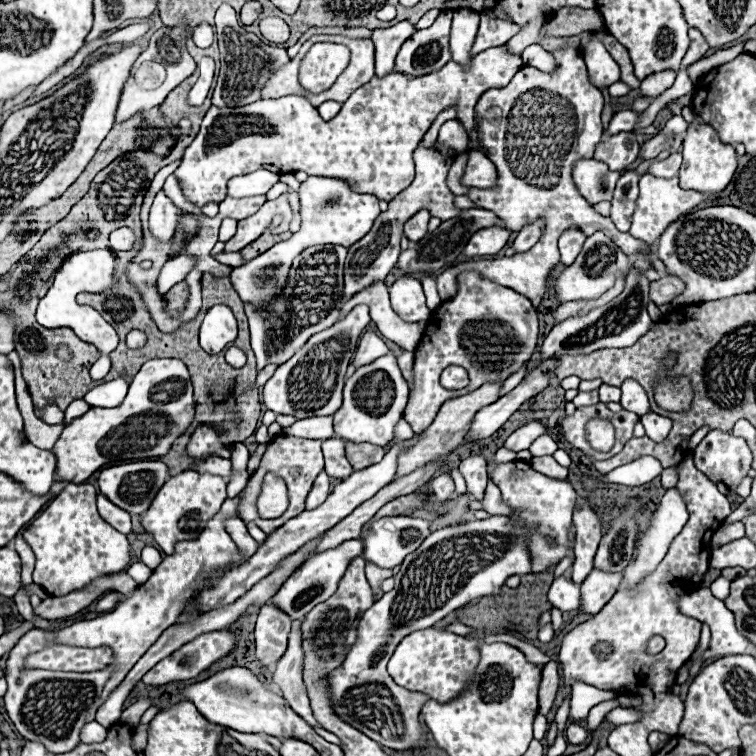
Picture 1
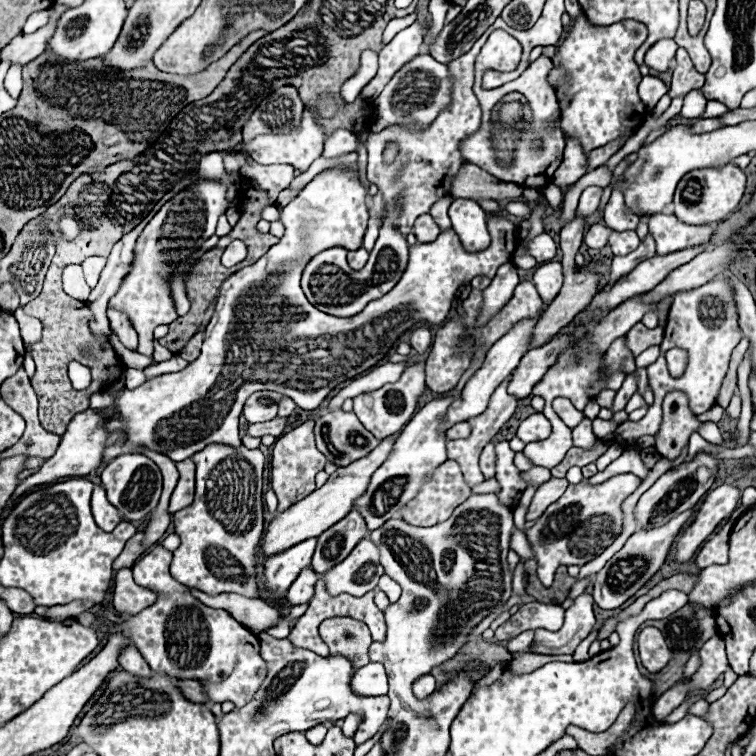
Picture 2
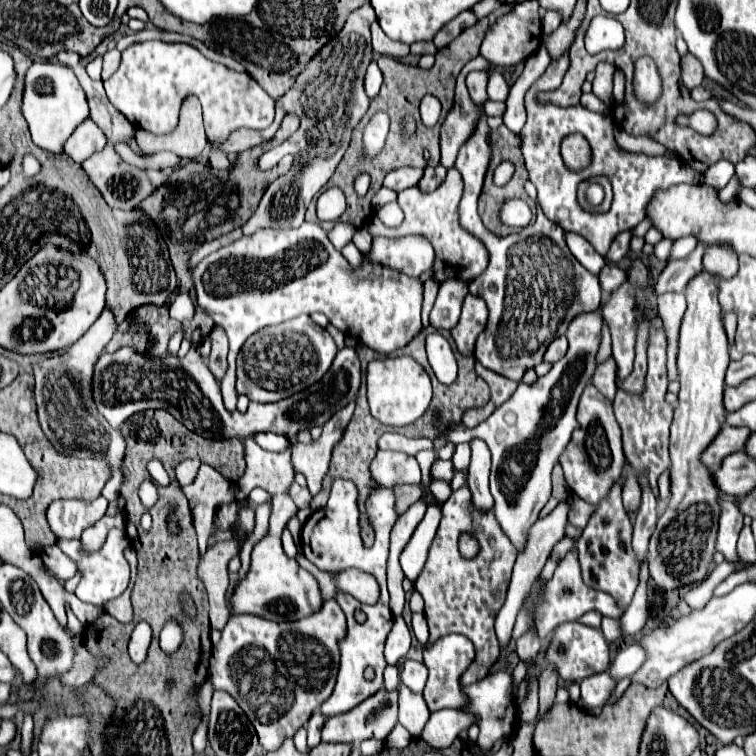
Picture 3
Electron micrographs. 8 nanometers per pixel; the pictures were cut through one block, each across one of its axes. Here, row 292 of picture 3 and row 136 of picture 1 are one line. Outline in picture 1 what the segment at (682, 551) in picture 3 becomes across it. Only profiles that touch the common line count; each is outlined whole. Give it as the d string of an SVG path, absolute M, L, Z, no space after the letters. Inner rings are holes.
M690 124L688 134L682 142L682 154L684 162L680 166L680 186L684 190L696 190L696 192L720 192L724 190L736 172L738 160L736 152L730 144L722 144L716 130L708 124Z

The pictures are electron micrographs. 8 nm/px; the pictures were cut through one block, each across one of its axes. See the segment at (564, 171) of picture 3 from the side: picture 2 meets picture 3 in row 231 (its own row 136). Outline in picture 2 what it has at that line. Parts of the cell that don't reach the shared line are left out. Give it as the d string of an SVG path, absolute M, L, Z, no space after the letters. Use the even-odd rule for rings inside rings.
M584 14L576 18L558 46L552 62L554 66L564 70L564 82L556 86L556 98L560 100L560 128L564 128L566 138L574 138L580 142L584 152L590 152L594 148L600 148L616 138L622 138L626 134L634 134L642 120L646 118L646 106L642 104L638 96L638 84L642 80L642 74L638 70L638 64L634 62L634 52L640 48L640 44L646 40L646 26L636 20L622 20L612 26L592 26Z

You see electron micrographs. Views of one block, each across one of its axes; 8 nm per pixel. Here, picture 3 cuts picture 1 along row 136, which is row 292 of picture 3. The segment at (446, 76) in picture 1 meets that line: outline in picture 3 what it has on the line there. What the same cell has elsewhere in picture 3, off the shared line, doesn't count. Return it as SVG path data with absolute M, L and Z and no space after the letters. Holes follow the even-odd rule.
M304 222L300 228L288 230L260 228L252 236L242 236L230 246L208 254L192 268L192 280L198 306L224 328L230 340L228 370L220 382L229 411L236 409L237 402L236 356L242 344L266 326L300 314L322 312L332 326L378 354L404 348L420 332L422 282L372 264L352 268L316 222Z

